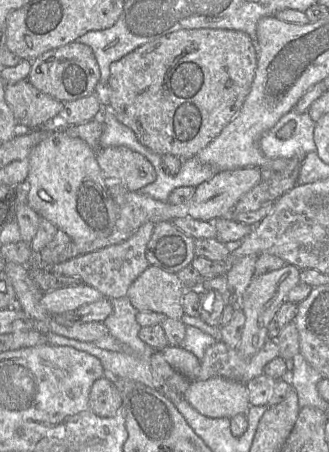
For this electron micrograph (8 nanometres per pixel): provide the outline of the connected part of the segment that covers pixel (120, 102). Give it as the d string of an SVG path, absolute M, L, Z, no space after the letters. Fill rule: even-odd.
M181 29L137 47L121 59L110 64L108 79L111 88L109 107L119 122L129 127L141 144L159 154L171 154L178 158L194 158L203 148L213 141L236 116L250 92L257 68L258 55L256 44L242 31L228 29Z

